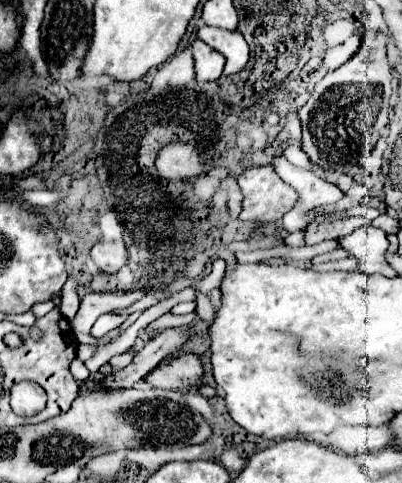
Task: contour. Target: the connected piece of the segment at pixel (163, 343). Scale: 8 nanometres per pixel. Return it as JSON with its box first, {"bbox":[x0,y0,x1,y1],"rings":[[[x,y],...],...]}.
{"bbox":[103,326,189,388],"rings":[[[189,326],[169,328],[159,332],[135,358],[133,364],[109,374],[103,378],[103,388],[133,388],[137,380],[141,380],[147,372],[159,366],[167,356],[177,352],[189,340]]]}

